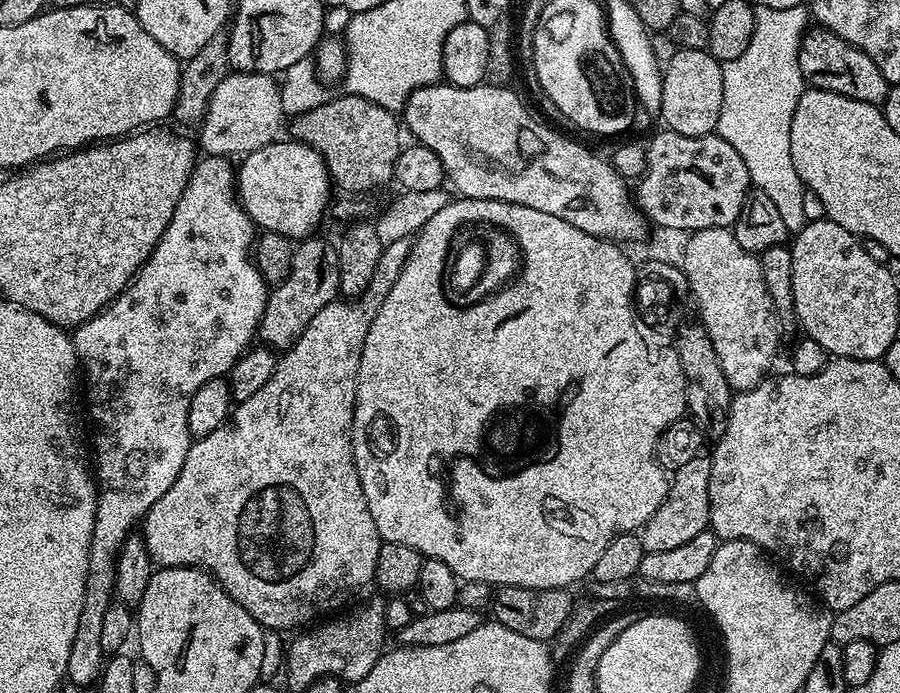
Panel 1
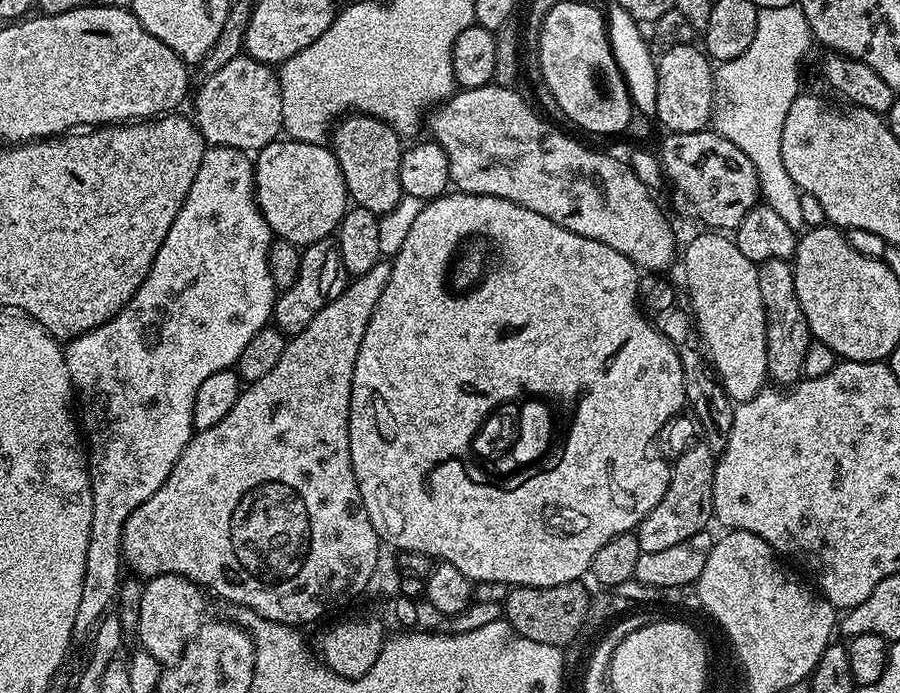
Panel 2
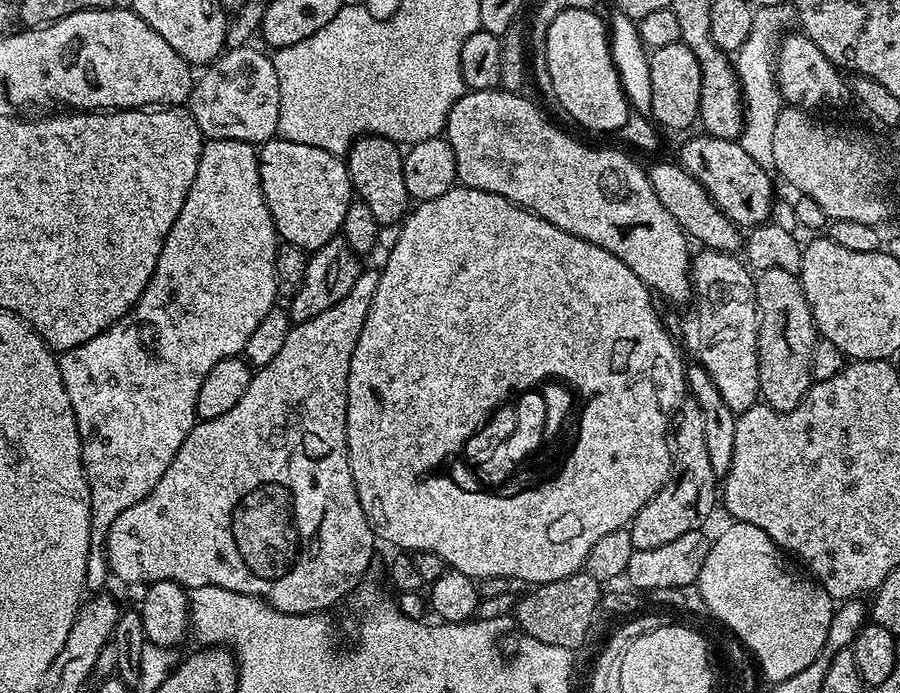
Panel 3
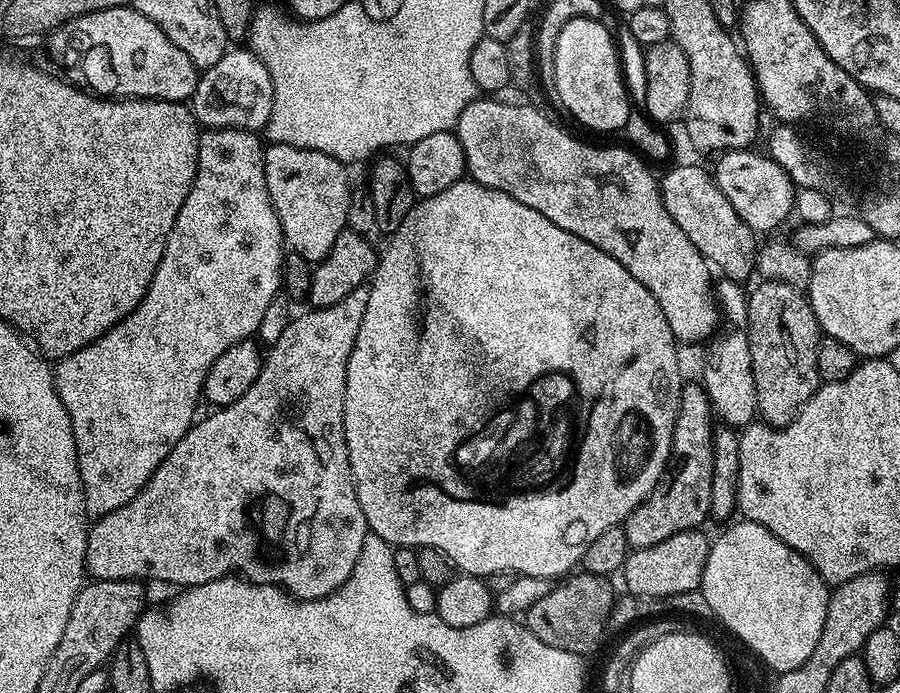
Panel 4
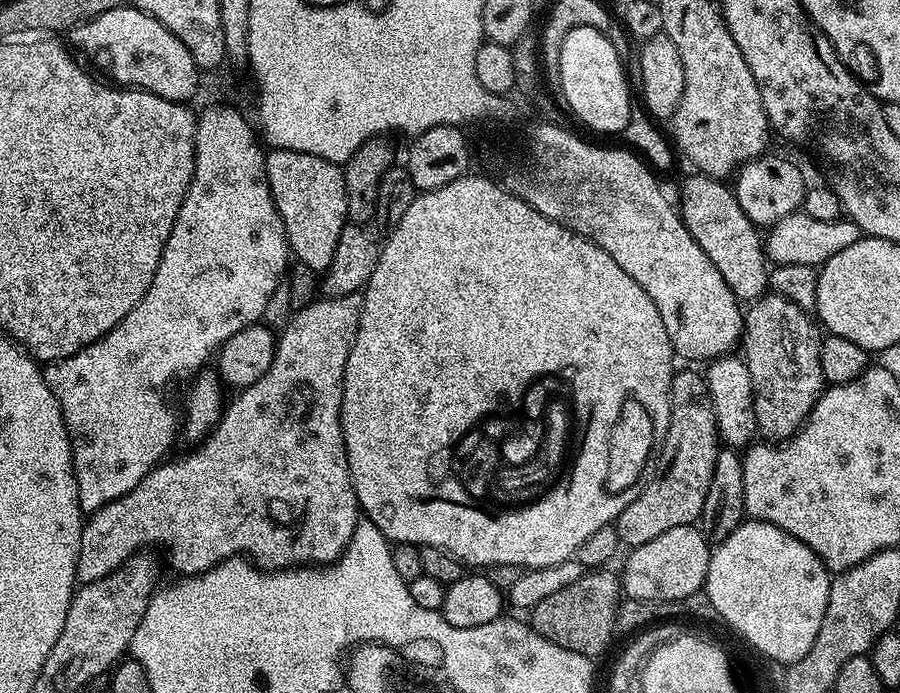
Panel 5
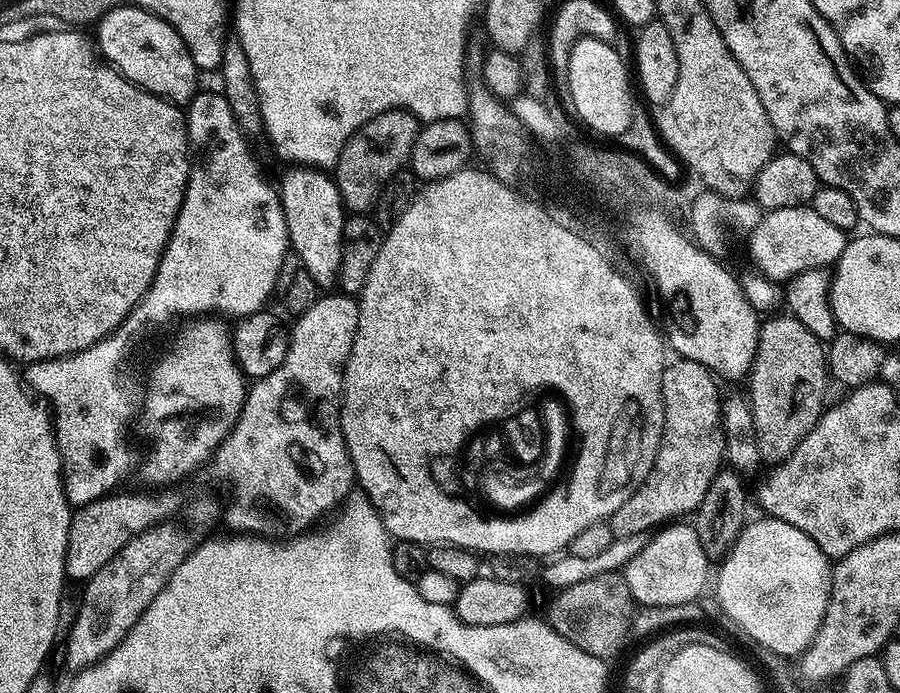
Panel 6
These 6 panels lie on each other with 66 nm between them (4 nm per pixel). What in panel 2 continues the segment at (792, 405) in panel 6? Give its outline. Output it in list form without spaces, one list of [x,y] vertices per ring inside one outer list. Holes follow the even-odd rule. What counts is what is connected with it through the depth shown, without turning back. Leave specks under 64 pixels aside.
[[[767,260],[758,266],[758,290],[762,293],[762,306],[766,310],[766,338],[768,339],[768,379],[776,386],[791,386],[804,376],[806,350],[813,342],[812,331],[802,314],[794,286],[792,264],[786,260]]]

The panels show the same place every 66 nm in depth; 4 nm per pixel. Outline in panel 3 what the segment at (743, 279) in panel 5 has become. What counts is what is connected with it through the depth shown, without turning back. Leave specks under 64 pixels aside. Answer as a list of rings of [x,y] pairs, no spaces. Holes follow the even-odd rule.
[[[660,160],[653,168],[649,167],[647,173],[650,186],[654,186],[654,194],[658,194],[658,202],[662,202],[662,206],[666,206],[670,214],[674,214],[685,236],[695,243],[697,240],[700,246],[714,252],[736,254],[741,251],[741,229],[730,218],[726,218],[726,214],[722,214],[722,210],[713,202],[710,194],[684,169],[683,164],[679,162],[671,164],[668,160]]]

